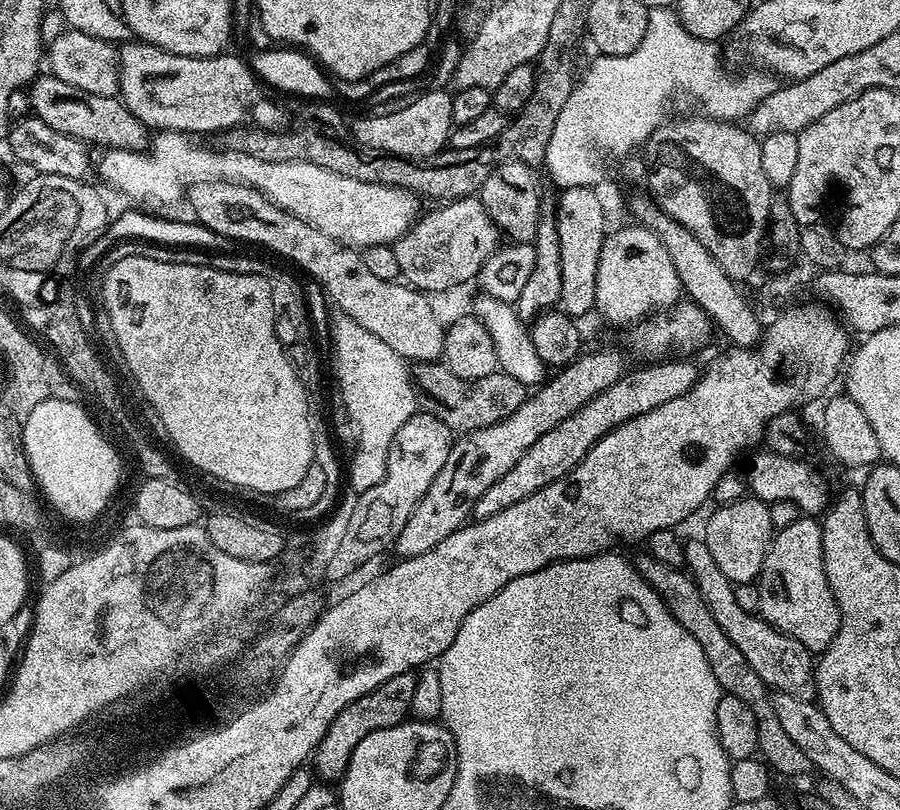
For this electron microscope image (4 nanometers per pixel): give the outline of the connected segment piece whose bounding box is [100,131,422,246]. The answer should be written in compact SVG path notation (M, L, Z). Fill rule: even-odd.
M157 131L151 137L145 151L131 152L130 150L107 149L100 160L100 176L112 188L117 188L124 196L129 196L137 205L148 210L164 210L171 204L185 199L191 184L225 180L235 184L245 184L258 190L266 198L277 204L282 210L296 215L310 226L317 227L330 237L342 244L363 246L366 244L392 244L405 232L421 215L421 197L415 192L407 192L394 186L382 186L370 182L358 182L358 178L346 178L346 174L334 174L334 170L326 170L322 166L314 166L305 160L287 160L286 162L266 162L254 158L245 152L223 150L215 152L212 148L203 148L199 139L183 132Z

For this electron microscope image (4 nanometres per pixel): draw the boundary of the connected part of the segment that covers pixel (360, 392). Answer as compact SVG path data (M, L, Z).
M343 314L337 317L334 325L340 349L340 377L344 383L348 406L355 413L356 420L360 420L363 429L360 453L348 480L356 487L357 493L362 493L370 486L383 482L388 451L396 432L402 430L402 422L406 422L418 411L418 392L410 379L409 365L403 357L350 317Z

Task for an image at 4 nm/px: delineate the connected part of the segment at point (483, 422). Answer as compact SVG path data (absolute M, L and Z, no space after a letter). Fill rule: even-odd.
M443 362L417 363L414 368L414 384L429 409L453 433L463 434L502 422L518 406L522 406L526 395L525 385L510 378L510 374L499 370L486 374L486 378L463 380L458 374L450 374Z

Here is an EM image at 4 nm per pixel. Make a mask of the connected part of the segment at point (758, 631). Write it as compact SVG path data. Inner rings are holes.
M703 539L688 540L684 545L684 568L689 576L696 581L698 590L702 598L706 598L706 604L710 606L710 612L718 621L718 626L726 633L726 638L742 650L746 657L746 662L762 678L762 682L767 684L769 689L794 694L804 698L813 691L814 688L814 656L809 652L802 642L790 638L785 632L780 632L764 620L763 616L755 612L742 610L738 606L736 590L731 580L728 580L718 570L718 562L714 562L710 550L704 545Z

